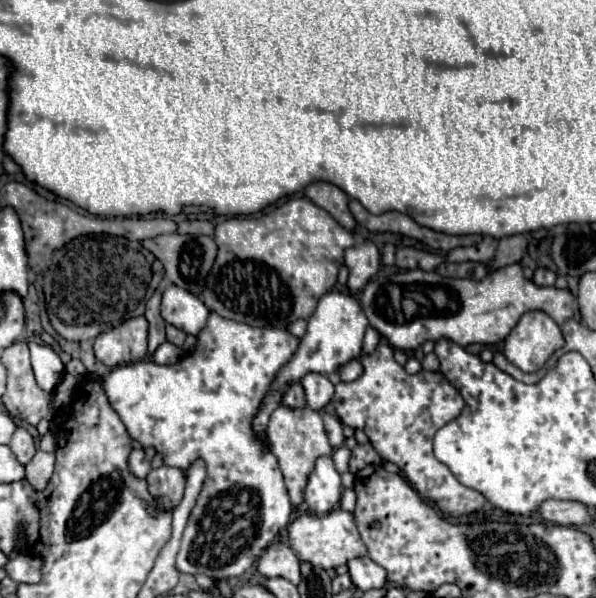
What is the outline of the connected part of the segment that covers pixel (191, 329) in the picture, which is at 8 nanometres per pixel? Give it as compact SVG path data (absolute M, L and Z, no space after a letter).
M170 283L162 295L162 317L166 323L182 329L184 333L196 335L202 325L206 325L210 311L206 305L190 291Z

